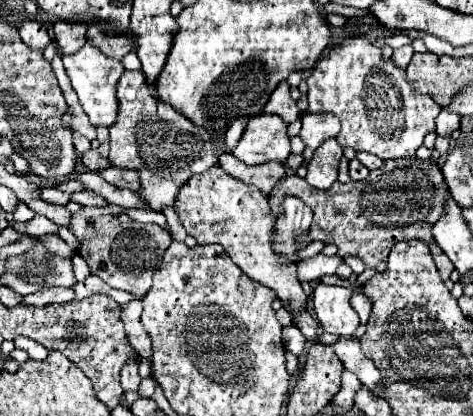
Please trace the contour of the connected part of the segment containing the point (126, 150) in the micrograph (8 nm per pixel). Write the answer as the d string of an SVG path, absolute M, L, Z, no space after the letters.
M125 71L121 75L117 83L119 115L113 127L109 127L109 161L111 165L139 171L143 183L139 195L145 195L149 205L161 211L165 205L173 205L181 183L185 183L189 175L207 171L217 163L217 145L203 127L191 123L183 113L155 97L143 71Z

